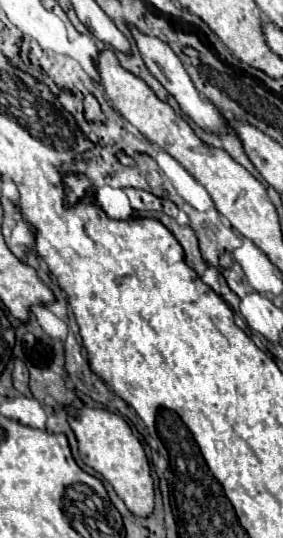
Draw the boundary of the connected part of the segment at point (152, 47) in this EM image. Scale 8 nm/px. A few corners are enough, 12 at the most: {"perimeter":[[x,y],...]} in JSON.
{"perimeter":[[128,23],[148,71],[196,125],[226,133],[168,43]]}

